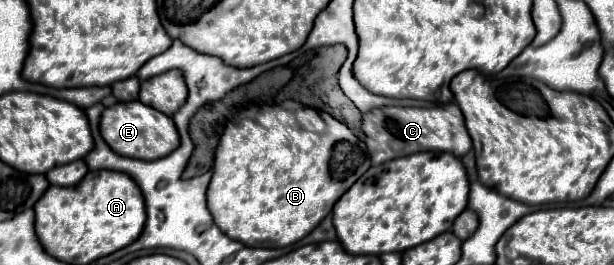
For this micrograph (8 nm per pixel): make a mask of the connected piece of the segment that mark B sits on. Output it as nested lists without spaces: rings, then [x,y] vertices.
[[[286,100],[276,106],[246,108],[234,116],[224,128],[216,158],[214,174],[208,186],[208,208],[216,226],[246,246],[284,248],[296,244],[310,234],[330,212],[336,200],[370,168],[370,156],[354,132],[336,120],[324,118],[324,112],[308,108],[300,102]]]

